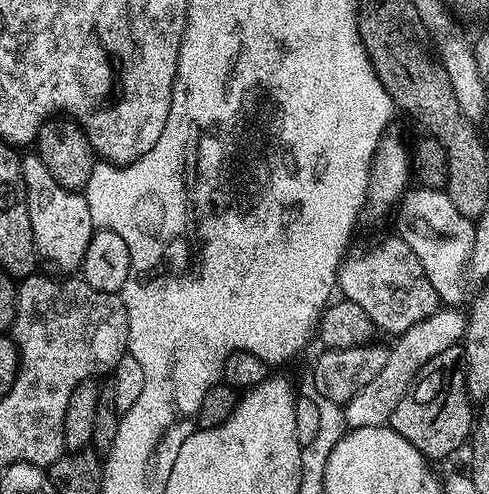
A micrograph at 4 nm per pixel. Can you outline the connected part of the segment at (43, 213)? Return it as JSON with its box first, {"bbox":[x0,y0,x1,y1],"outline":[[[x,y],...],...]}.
{"bbox":[22,153,95,273],"outline":[[[37,153],[23,154],[22,180],[26,190],[28,205],[28,221],[32,221],[32,237],[34,248],[38,251],[39,260],[51,263],[58,273],[74,273],[84,261],[84,253],[88,253],[88,241],[94,236],[95,226],[92,213],[88,213],[85,194],[69,191],[56,185],[44,161],[40,161]]]}

